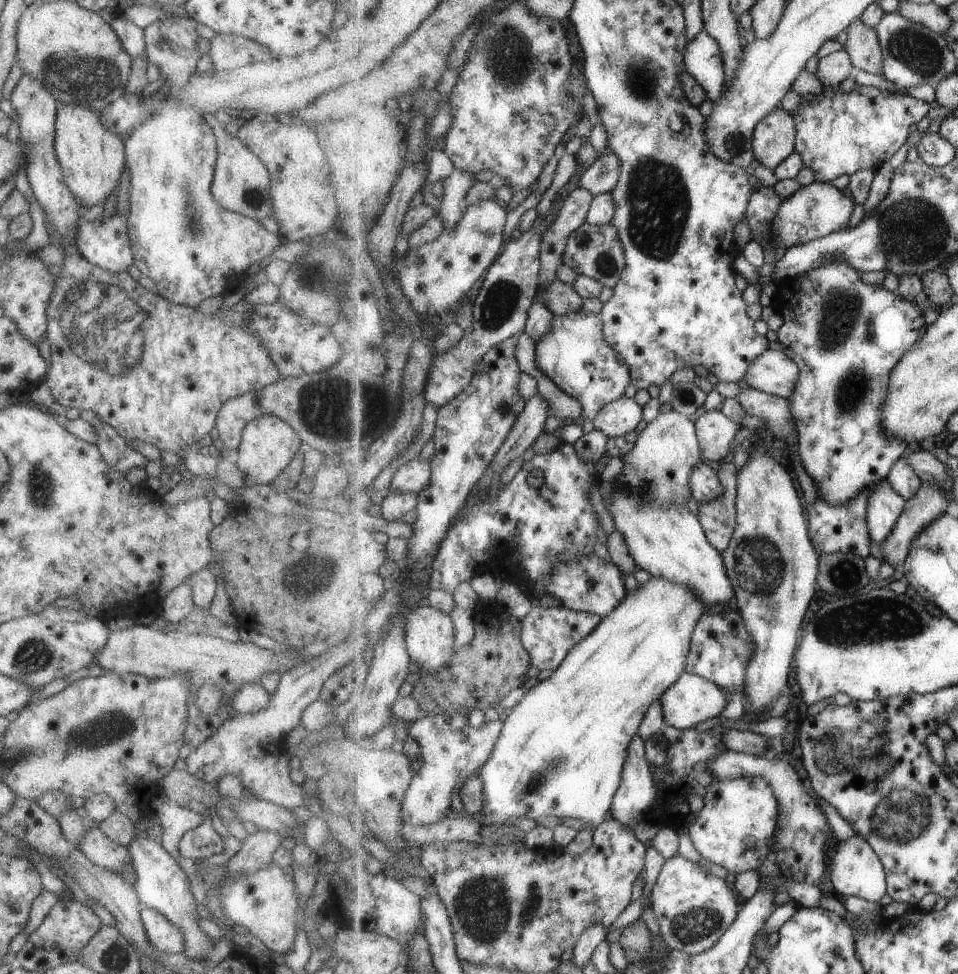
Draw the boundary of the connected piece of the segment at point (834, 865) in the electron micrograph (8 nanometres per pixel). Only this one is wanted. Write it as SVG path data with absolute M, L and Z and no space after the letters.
M855 832L851 838L833 846L831 855L830 880L838 894L844 897L860 896L871 902L879 902L885 894L888 894L884 864L865 836Z

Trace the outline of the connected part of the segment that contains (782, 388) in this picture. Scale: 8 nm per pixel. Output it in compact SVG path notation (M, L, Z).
M768 349L749 366L744 381L749 387L789 399L799 376L801 368L785 351Z

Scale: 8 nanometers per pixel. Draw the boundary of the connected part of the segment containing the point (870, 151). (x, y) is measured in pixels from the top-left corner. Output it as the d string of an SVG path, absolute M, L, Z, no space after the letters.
M856 85L850 92L845 92L840 87L834 89L825 86L817 96L803 94L799 110L792 113L796 117L798 132L796 152L803 157L806 166L814 171L815 180L819 182L831 182L843 174L850 177L859 169L875 170L905 144L910 135L909 126L921 122L931 109L930 103L873 86Z

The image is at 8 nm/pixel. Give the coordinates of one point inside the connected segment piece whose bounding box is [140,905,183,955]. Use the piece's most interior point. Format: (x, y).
(165, 938)

